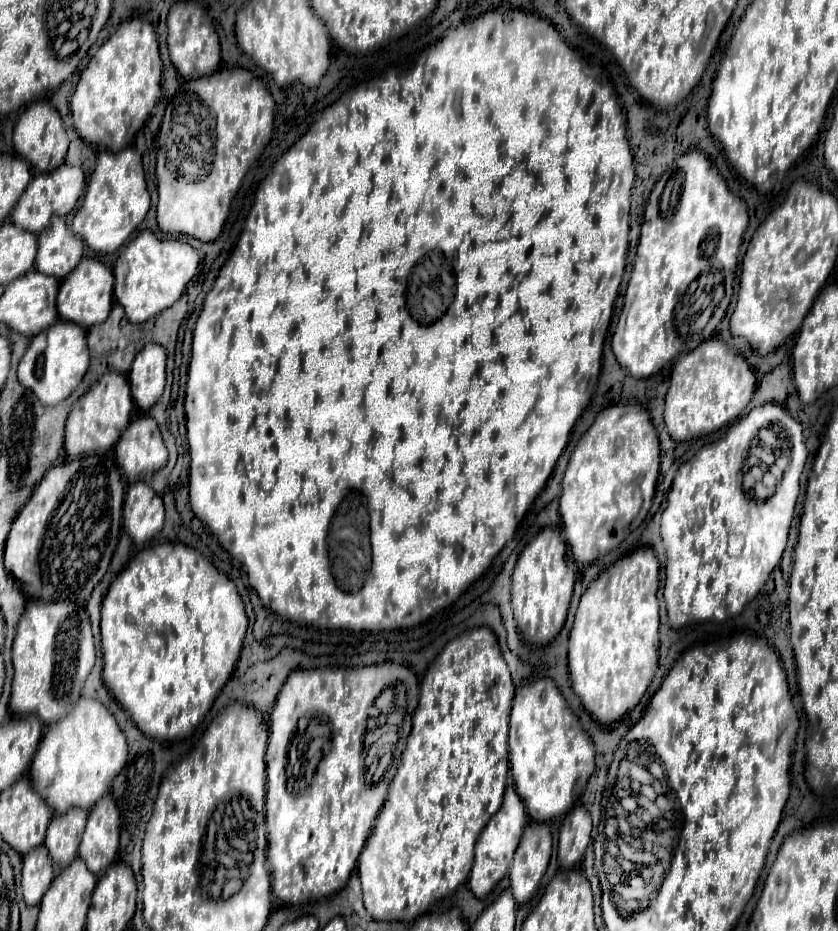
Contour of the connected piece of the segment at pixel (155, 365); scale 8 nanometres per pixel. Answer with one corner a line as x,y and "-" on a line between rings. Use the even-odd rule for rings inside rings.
148,343
134,359
128,373
132,397
142,411
148,411
162,395
166,383
166,351
158,343

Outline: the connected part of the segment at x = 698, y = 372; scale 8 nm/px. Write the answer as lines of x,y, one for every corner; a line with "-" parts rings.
714,335
692,349
692,353
682,353
676,359
666,393
666,429
674,441
686,441
704,433
718,431
732,423
746,409
754,391
754,369
748,365
744,355

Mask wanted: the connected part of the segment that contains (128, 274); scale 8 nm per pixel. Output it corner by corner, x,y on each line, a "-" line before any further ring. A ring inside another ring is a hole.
146,229
134,237
120,253
114,265
114,295
124,307
126,317
132,323
142,323
156,317
162,309
174,305
184,293
188,281
196,275
200,257
192,245
182,241
160,241

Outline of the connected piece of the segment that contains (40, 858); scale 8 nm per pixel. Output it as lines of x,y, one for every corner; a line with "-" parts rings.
42,845
22,857
22,893
26,905
38,905
54,877
52,859

